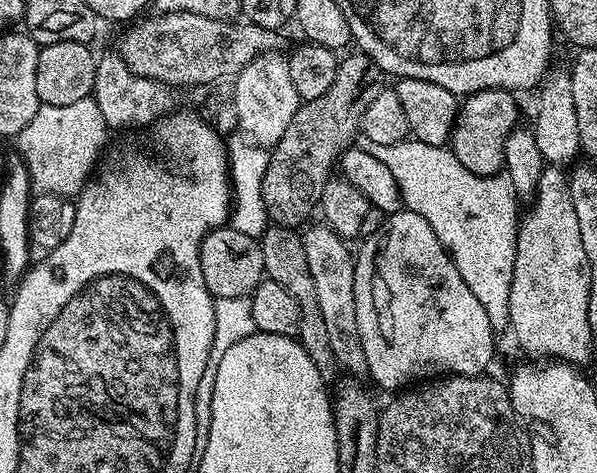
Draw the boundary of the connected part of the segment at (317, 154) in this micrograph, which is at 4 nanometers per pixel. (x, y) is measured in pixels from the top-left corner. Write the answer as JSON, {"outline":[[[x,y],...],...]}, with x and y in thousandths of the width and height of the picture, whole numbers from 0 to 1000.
{"outline":[[[600,104],[581,114],[568,127],[558,180],[538,205],[503,216],[484,273],[477,273],[477,290],[452,313],[441,412],[452,469],[462,480],[501,484],[516,469],[513,463],[521,444],[529,444],[541,393],[556,376],[568,336],[596,300],[613,226],[645,190],[645,154],[625,121]]]}

